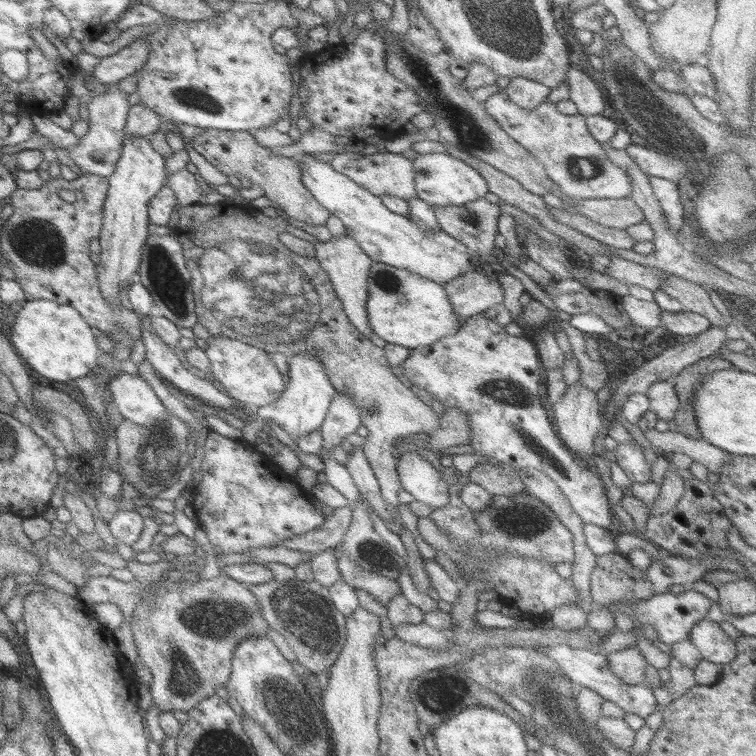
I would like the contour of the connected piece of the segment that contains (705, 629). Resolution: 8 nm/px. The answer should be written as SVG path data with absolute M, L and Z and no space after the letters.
M707 618L691 627L689 642L698 650L700 658L709 663L727 666L735 659L733 640L719 629L718 624Z

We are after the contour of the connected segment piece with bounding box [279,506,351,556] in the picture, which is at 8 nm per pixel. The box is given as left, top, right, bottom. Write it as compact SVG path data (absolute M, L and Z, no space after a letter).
M348 506L334 508L329 515L323 517L317 528L282 540L279 545L311 556L317 555L322 550L339 546L350 518L351 509Z

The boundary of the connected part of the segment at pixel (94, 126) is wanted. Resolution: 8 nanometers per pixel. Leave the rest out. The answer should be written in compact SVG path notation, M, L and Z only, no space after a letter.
M107 84L108 89L93 95L87 103L87 132L78 138L77 146L65 148L67 159L80 169L80 174L93 174L95 176L108 178L114 170L115 164L119 159L121 144L123 142L125 122L129 104L125 98L127 94L121 93L116 84Z

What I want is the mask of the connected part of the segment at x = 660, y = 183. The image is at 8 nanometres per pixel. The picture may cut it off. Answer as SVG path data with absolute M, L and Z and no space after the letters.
M647 178L653 197L657 200L658 206L663 213L668 230L675 236L683 224L682 206L679 203L678 188L675 183L663 178Z

